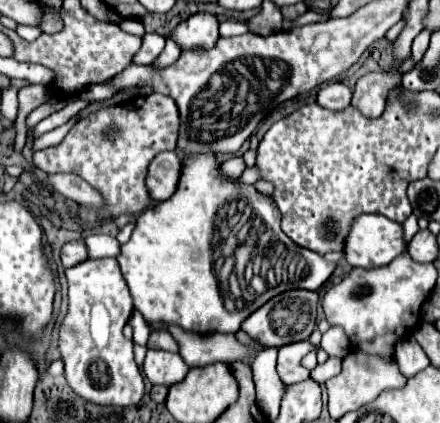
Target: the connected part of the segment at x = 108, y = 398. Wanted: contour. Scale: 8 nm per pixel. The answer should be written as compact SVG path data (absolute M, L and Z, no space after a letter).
M86 259L70 269L66 269L68 279L68 313L58 331L58 351L64 361L66 381L80 395L98 405L138 405L144 397L144 379L134 361L134 343L124 337L122 329L128 323L134 307L128 285L124 283L122 271L116 259Z

